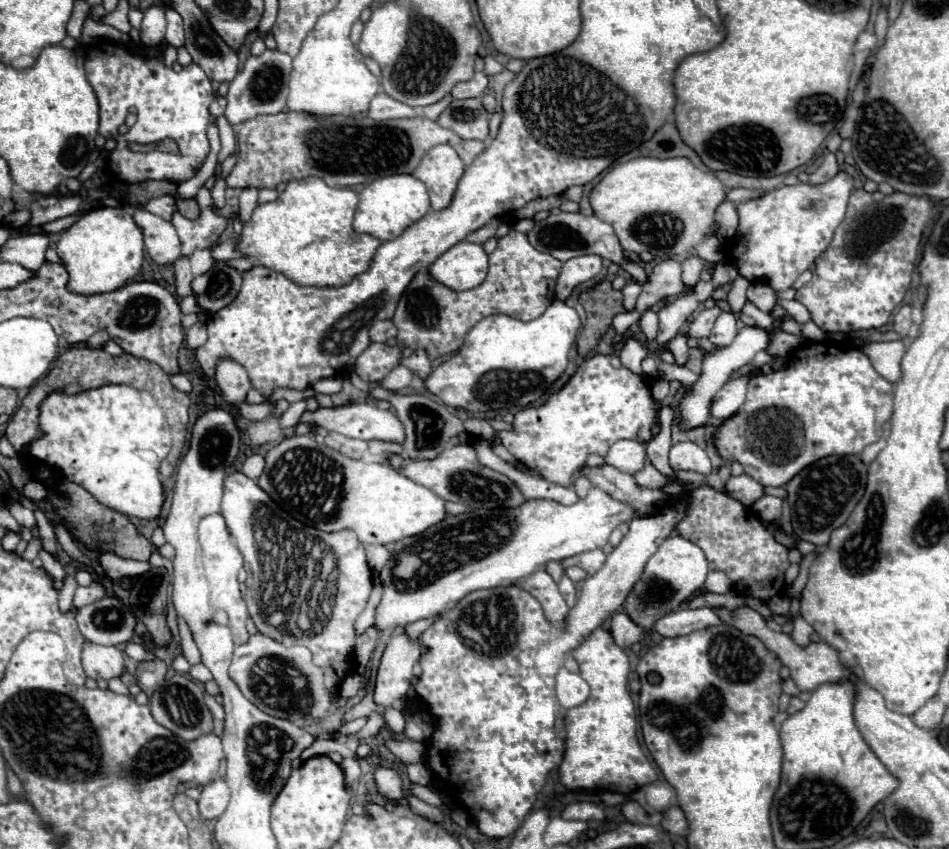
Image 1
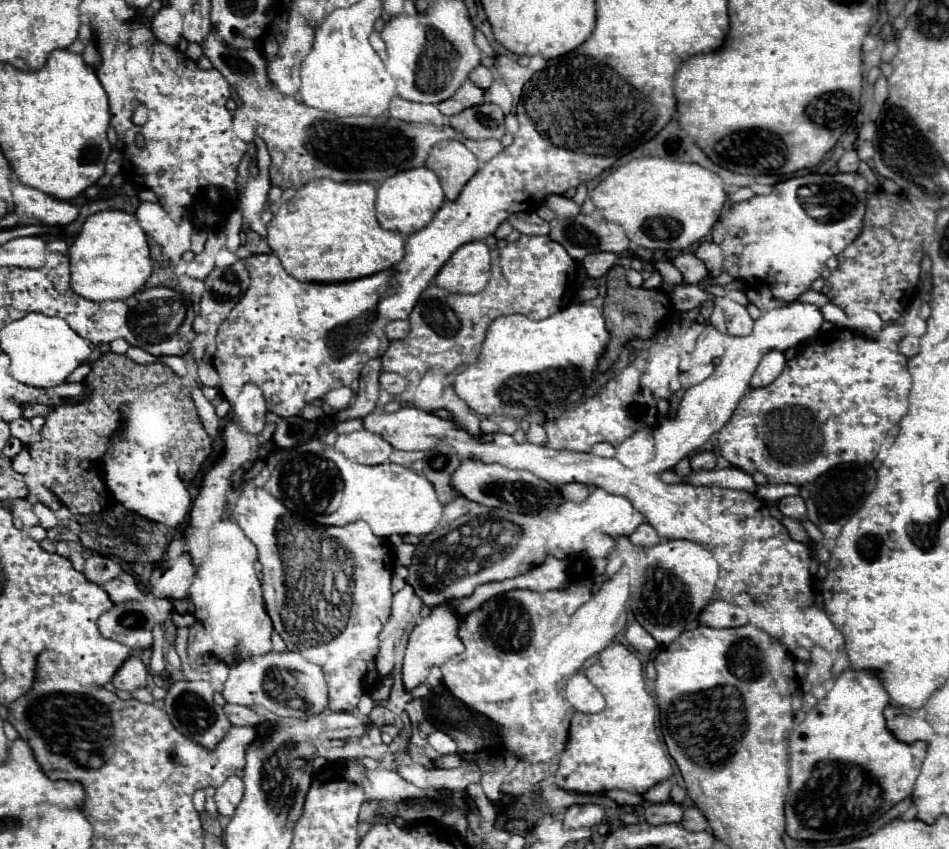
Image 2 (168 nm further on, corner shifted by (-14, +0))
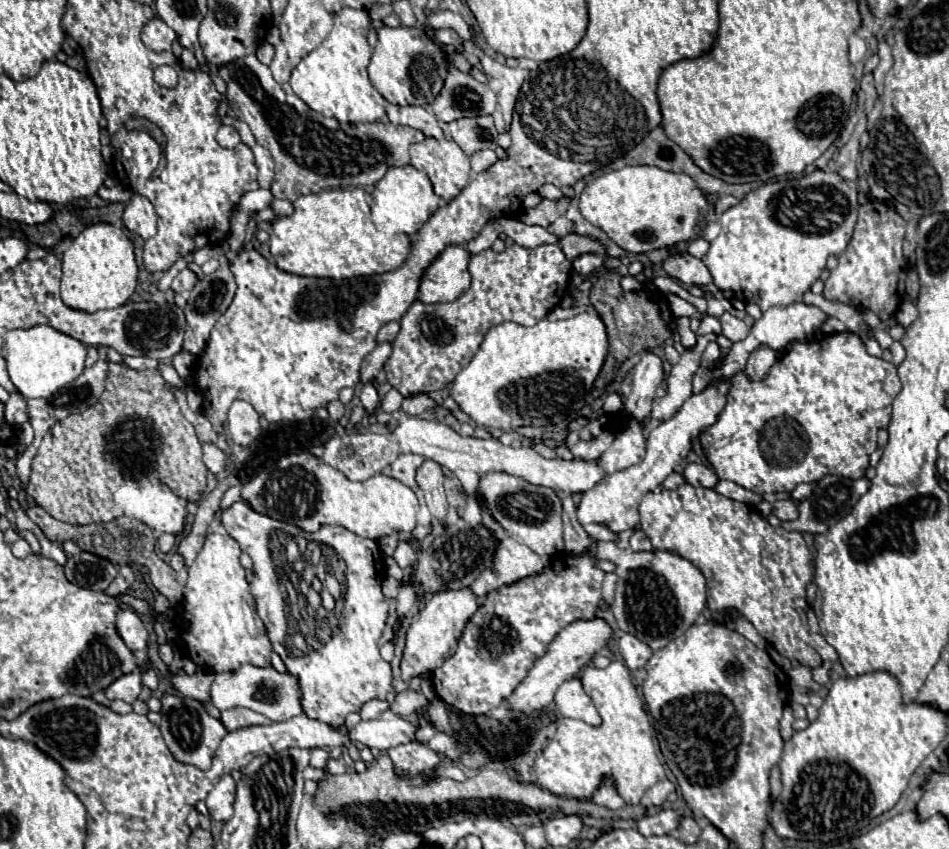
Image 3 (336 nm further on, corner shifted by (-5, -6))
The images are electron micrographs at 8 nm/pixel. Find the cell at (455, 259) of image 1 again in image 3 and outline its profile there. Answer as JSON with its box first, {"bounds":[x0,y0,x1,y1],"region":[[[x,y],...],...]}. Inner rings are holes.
{"bounds":[419,245,471,303],"region":[[[451,245],[447,247],[423,273],[421,287],[419,287],[419,299],[423,303],[443,303],[443,301],[455,301],[459,299],[471,285],[471,273],[469,273],[469,261],[471,253],[463,245]]]}

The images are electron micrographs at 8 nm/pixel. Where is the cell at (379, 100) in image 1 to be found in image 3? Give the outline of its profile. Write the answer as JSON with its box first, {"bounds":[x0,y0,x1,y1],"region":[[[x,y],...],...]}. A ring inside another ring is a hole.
{"bounds":[385,105,443,139],"region":[[[387,105],[385,107],[387,117],[395,125],[407,125],[413,129],[423,131],[427,137],[443,139],[443,131],[439,127],[437,117],[427,111],[425,107],[397,107],[397,105]]]}

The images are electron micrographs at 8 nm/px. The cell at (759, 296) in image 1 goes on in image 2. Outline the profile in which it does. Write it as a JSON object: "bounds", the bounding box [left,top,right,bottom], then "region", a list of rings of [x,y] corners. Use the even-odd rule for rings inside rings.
{"bounds":[798,291,828,307],"region":[[[806,291],[802,297],[798,297],[798,301],[802,301],[802,303],[812,303],[812,305],[818,305],[818,307],[822,307],[822,305],[826,305],[828,303],[828,297],[824,297],[822,293],[816,293],[816,291]]]}

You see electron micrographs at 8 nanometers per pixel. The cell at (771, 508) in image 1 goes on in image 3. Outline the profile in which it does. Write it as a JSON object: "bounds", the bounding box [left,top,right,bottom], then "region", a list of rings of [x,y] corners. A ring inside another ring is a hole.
{"bounds":[773,501,799,521],"region":[[[775,501],[773,503],[773,513],[781,519],[781,521],[795,521],[799,517],[799,511],[797,511],[797,505],[795,501]]]}

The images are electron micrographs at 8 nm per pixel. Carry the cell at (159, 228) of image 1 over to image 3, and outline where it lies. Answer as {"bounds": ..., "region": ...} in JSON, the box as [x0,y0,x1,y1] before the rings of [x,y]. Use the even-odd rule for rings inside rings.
{"bounds":[123,195,155,241],"region":[[[135,195],[123,213],[123,223],[131,233],[141,235],[145,241],[155,237],[155,209],[149,203],[149,199]]]}

